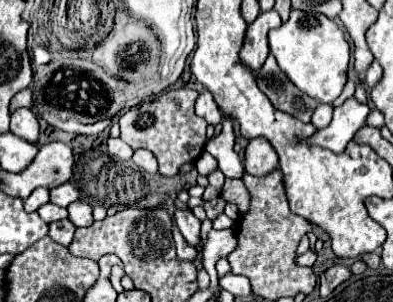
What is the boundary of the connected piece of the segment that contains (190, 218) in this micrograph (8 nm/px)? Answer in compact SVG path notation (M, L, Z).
M177 209L177 211L175 211L175 223L177 223L181 235L185 237L185 241L187 241L191 247L199 247L201 221L199 221L191 211Z

